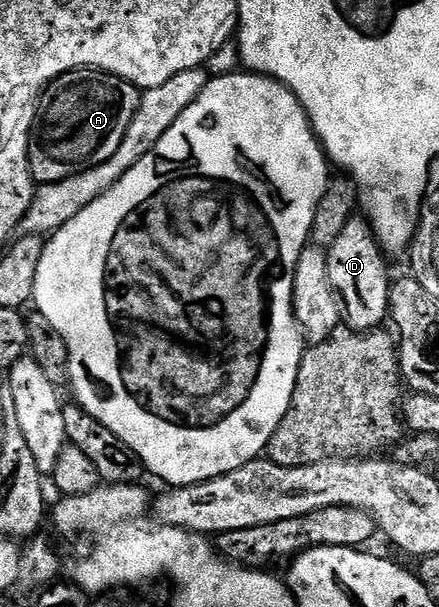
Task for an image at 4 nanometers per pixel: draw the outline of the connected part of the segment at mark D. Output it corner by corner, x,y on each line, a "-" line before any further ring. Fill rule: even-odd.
353,216
349,224
345,224
341,236
337,236
337,240
333,240
333,244
326,247
326,252
329,284
333,284
339,304
343,308
342,325
357,334
380,329
384,325
383,321
386,318
388,321
389,318
393,278
392,275
387,275
388,259
375,238
370,221

